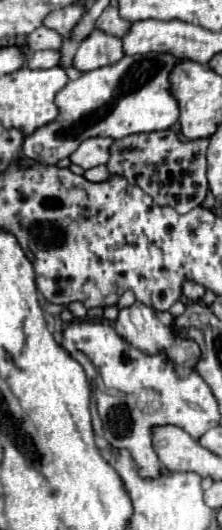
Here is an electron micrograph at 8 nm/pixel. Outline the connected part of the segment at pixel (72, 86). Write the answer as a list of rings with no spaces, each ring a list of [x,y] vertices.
[[[136,54],[124,56],[112,66],[102,66],[92,72],[86,72],[78,80],[72,80],[58,92],[56,104],[60,116],[38,128],[32,136],[26,136],[22,154],[38,164],[56,164],[62,158],[68,158],[82,140],[92,136],[124,138],[138,132],[168,130],[180,118],[178,100],[172,94],[170,74],[178,58],[174,54]]]

